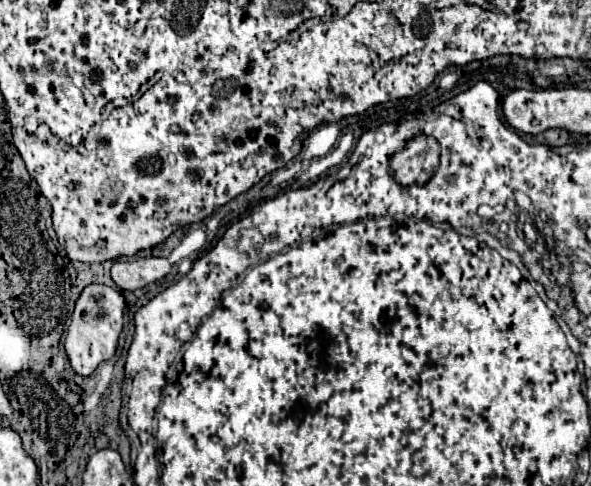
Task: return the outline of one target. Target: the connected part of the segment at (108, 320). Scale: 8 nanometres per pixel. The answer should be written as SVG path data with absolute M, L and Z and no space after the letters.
M90 284L82 290L82 294L76 302L74 314L72 314L72 324L68 328L68 336L64 340L68 360L70 360L76 374L90 376L98 368L98 364L110 360L116 354L118 336L124 326L125 308L126 301L123 293L116 288Z

